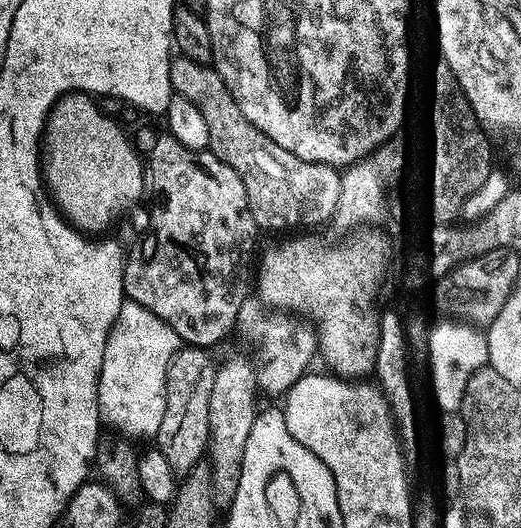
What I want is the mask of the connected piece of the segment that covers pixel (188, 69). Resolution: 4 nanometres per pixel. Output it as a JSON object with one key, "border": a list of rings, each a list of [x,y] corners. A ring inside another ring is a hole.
{"border":[[[177,54],[169,61],[169,77],[174,93],[190,100],[199,114],[203,114],[209,135],[208,151],[241,175],[253,223],[258,229],[309,230],[312,224],[321,224],[338,215],[341,172],[331,164],[307,162],[271,142],[267,134],[247,122],[216,68]]]}

